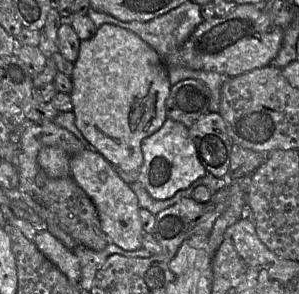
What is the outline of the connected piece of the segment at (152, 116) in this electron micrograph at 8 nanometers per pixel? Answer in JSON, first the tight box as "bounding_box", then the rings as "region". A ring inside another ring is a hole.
{"bounding_box":[70,23,172,175],"region":[[[106,23],[97,27],[90,39],[81,40],[70,78],[76,125],[90,147],[114,167],[138,175],[144,162],[142,141],[167,119],[166,102],[172,85],[161,56],[136,33]]]}

